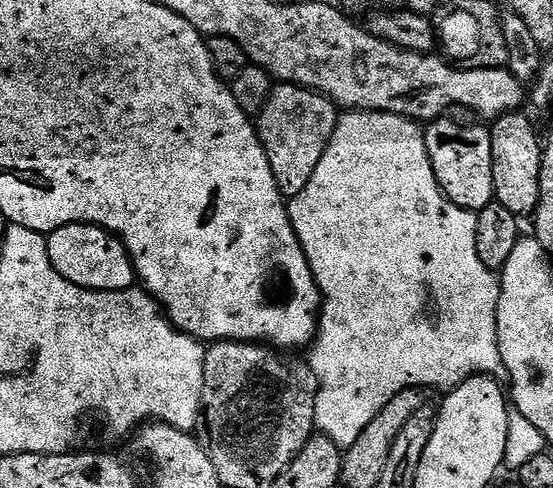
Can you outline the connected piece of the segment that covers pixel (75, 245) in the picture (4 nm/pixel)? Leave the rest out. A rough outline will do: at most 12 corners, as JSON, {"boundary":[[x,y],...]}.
{"boundary":[[90,222],[47,235],[49,260],[86,290],[136,285],[125,244]]}

